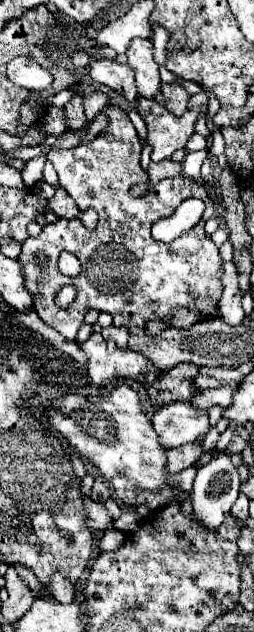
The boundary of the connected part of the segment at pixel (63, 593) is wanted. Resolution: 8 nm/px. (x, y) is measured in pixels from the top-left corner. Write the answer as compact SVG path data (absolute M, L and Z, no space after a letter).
M55 573L51 577L51 585L47 585L47 589L51 591L51 595L59 601L59 603L71 603L73 595L75 595L75 587L71 587L71 583L67 579L63 579L63 575Z

